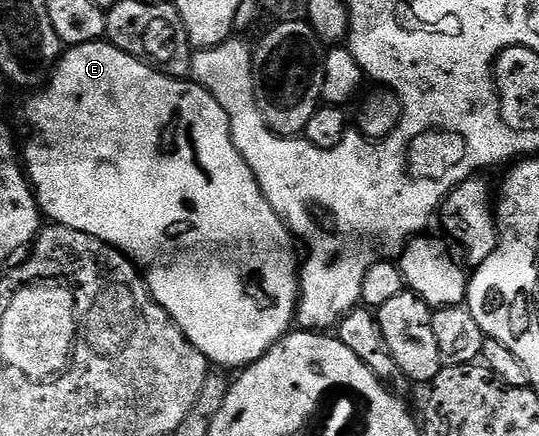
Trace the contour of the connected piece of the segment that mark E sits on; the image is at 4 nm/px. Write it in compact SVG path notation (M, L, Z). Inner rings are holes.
M104 39L71 46L61 56L56 68L51 70L43 88L36 92L40 91L29 99L24 109L28 138L22 141L22 164L28 174L28 184L36 194L36 202L40 204L41 214L49 222L96 237L129 257L146 274L148 288L158 304L172 316L188 342L213 366L224 371L239 371L266 355L270 347L289 333L297 320L302 261L299 256L296 258L298 245L292 233L282 223L274 207L270 207L262 187L258 187L254 171L250 171L246 159L242 159L234 145L230 119L226 119L226 111L222 111L218 99L195 81L159 73Z

